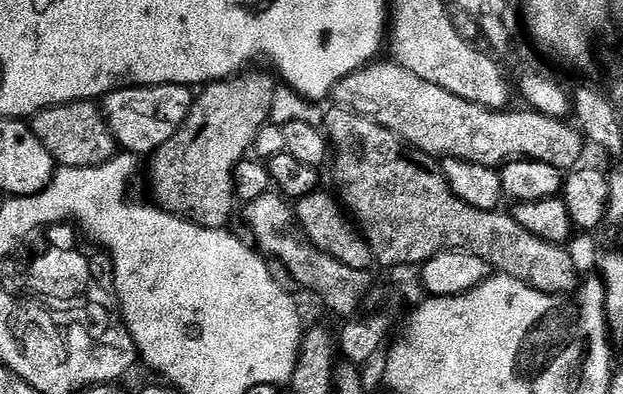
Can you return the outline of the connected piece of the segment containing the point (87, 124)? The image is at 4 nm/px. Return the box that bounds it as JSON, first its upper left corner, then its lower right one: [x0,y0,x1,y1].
[31,100,118,168]

